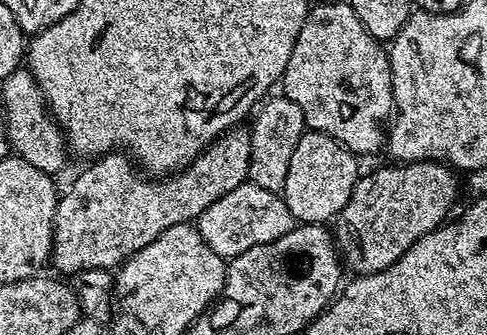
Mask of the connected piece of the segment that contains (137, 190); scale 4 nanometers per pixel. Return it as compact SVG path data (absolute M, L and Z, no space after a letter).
M234 127L229 132L224 133L222 137L218 137L209 146L198 155L190 165L177 170L176 173L168 174L167 179L154 179L152 176L146 175L126 154L118 151L116 153L106 153L104 157L96 158L73 182L69 185L69 190L62 192L57 198L57 210L55 211L55 219L53 220L53 251L51 254L51 265L58 269L58 274L66 273L72 275L82 273L88 269L107 269L116 270L125 264L129 257L134 257L139 251L143 251L143 247L147 247L147 243L155 243L155 239L159 239L159 235L163 235L163 231L167 231L167 227L179 227L180 225L188 225L196 222L199 215L203 215L203 211L207 211L207 207L211 207L211 203L223 199L223 195L227 195L227 191L235 191L235 187L246 184L249 179L249 163L251 159L251 139L249 138L248 128Z

